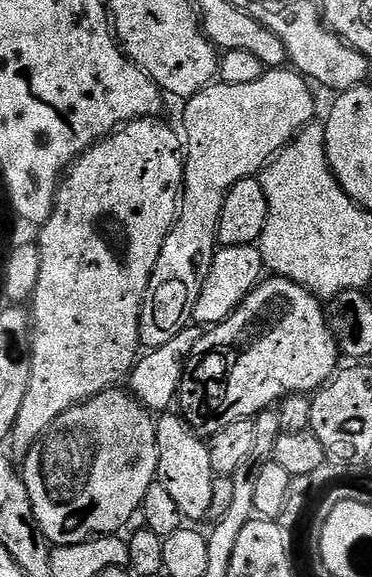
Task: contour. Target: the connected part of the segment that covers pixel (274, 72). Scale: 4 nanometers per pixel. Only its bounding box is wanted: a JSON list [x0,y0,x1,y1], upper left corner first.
[139,69,314,349]

